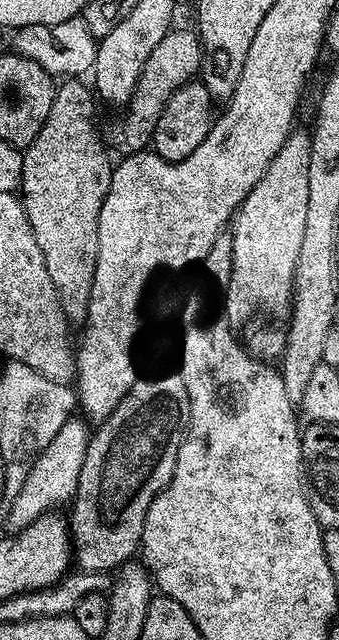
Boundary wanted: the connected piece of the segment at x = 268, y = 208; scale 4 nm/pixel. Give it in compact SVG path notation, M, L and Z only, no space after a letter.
M294 131L279 147L279 153L267 167L263 179L247 195L231 222L233 258L231 275L225 289L223 316L242 345L255 357L269 363L285 351L286 325L293 307L293 280L299 263L299 247L303 244L303 226L307 219L307 171L311 167L313 138L308 132Z

